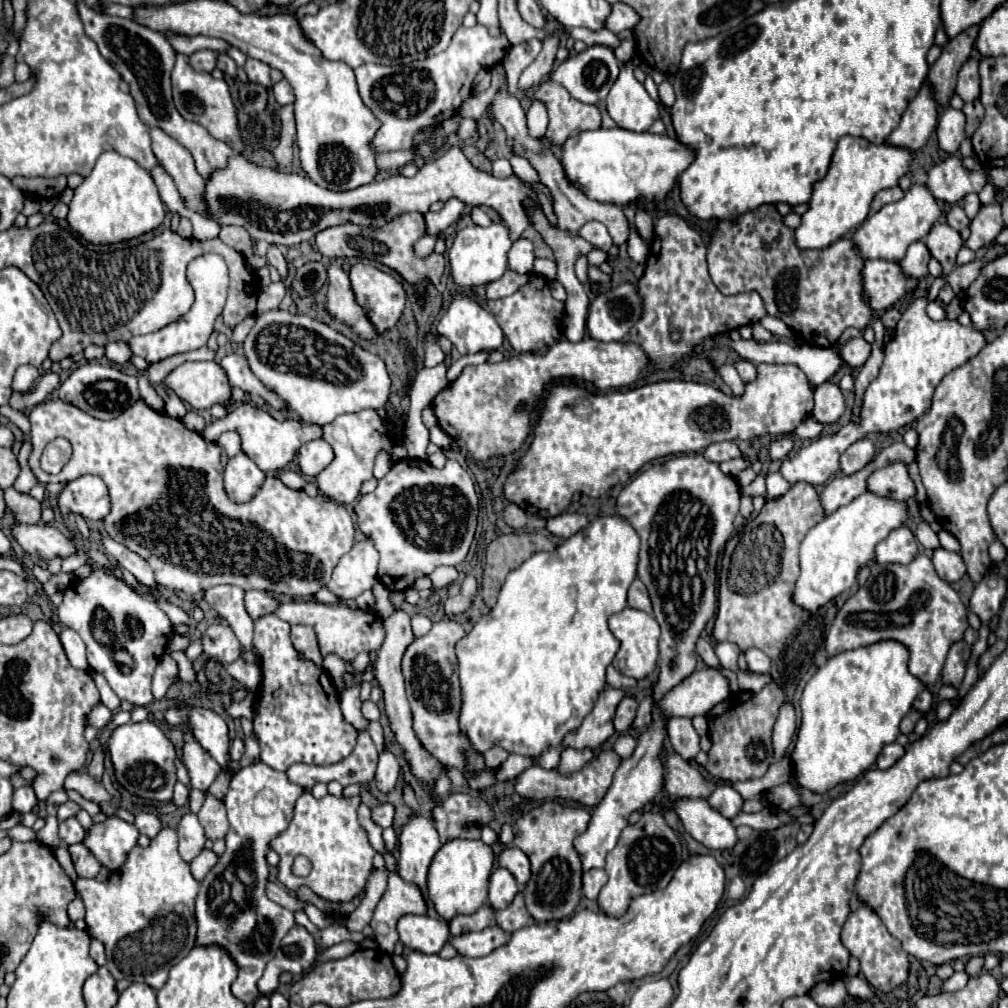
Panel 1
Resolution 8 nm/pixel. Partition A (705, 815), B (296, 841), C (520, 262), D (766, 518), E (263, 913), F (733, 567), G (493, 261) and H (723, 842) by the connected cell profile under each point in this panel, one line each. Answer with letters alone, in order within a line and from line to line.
A H
B
C
D F
E
G

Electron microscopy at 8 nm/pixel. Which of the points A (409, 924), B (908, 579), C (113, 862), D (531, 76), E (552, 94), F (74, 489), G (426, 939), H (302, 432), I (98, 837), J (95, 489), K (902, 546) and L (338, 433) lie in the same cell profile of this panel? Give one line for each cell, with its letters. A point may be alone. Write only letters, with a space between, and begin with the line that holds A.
A G
B
C I
D
E
F J
H
K
L

